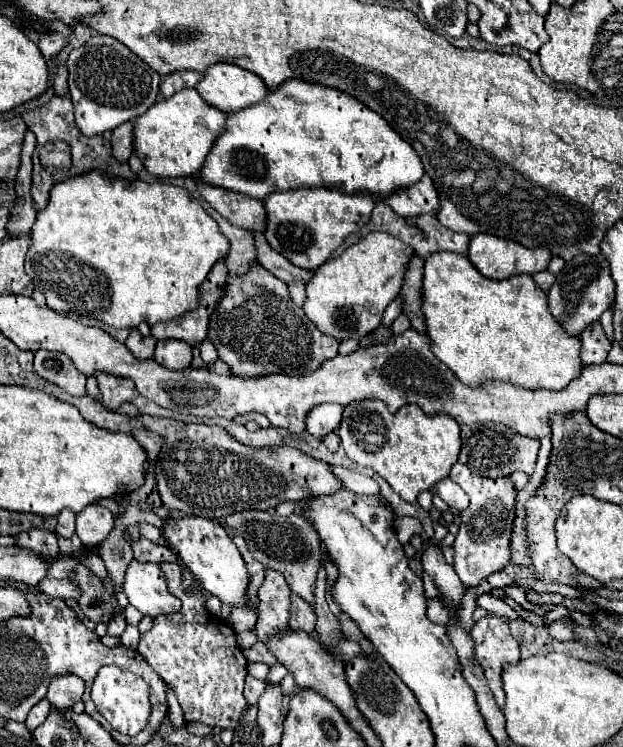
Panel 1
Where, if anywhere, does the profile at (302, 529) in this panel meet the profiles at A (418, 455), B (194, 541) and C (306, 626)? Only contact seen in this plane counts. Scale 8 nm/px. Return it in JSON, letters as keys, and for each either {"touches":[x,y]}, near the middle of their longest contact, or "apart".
{"A":"apart","B":{"touches":[226,528]},"C":{"touches":[303,599]}}

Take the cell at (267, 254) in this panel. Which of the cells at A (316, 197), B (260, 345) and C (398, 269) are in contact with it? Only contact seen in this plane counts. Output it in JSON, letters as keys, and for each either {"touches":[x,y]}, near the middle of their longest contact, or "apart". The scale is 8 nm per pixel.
{"A":{"touches":[284,255]},"B":{"touches":[271,273]},"C":{"touches":[311,278]}}

